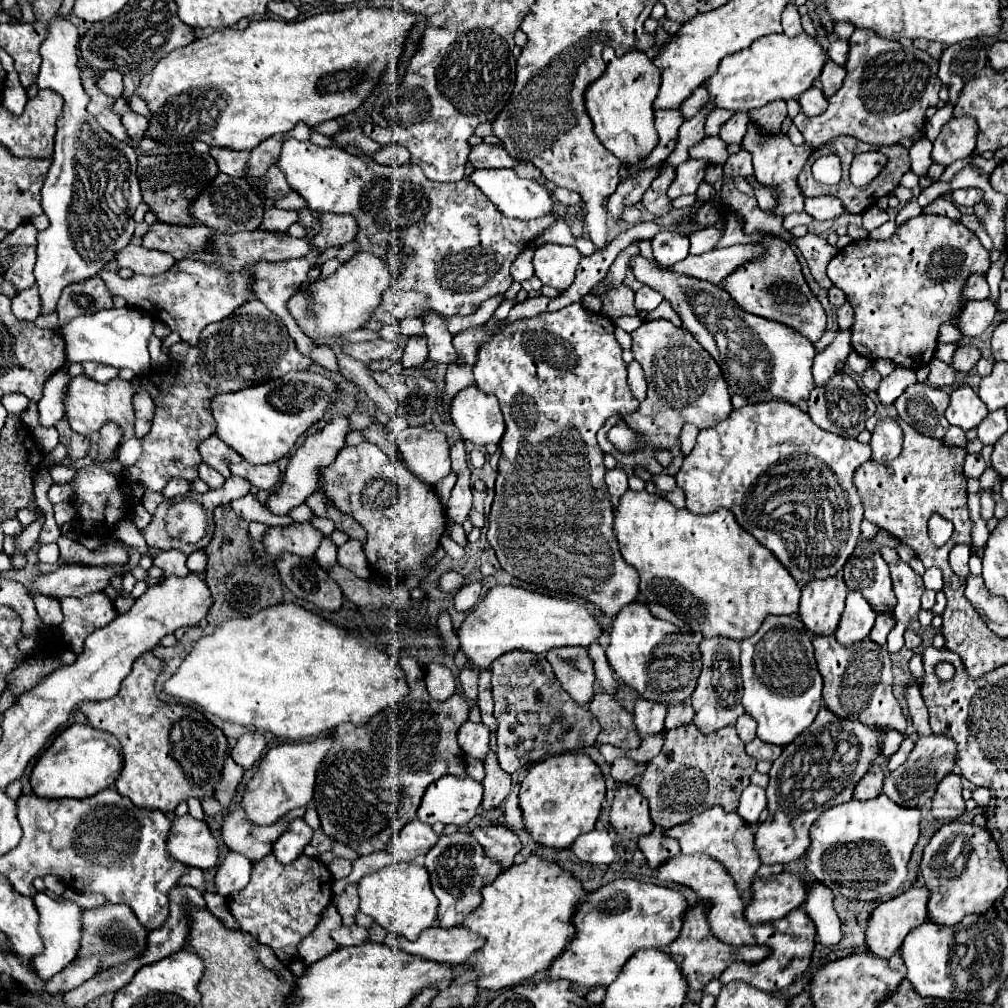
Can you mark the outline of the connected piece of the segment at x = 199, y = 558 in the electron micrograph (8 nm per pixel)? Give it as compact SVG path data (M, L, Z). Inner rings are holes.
M199 549L199 551L191 553L191 555L187 557L187 567L189 567L193 573L205 573L205 569L207 569L207 555L205 555L205 551Z

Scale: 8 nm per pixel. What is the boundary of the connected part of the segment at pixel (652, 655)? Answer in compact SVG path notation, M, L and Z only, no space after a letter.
M643 603L625 605L619 611L609 633L605 655L615 677L623 685L637 691L639 697L663 705L687 701L695 691L701 673L701 653L693 635L669 621L653 617L649 607Z

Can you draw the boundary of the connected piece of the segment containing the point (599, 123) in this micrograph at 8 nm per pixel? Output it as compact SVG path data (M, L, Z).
M629 51L611 61L605 73L591 83L585 93L587 111L593 119L597 139L621 159L623 167L631 165L631 161L639 161L639 157L647 157L647 153L659 143L653 127L653 101L659 85L659 69L651 59L643 51Z

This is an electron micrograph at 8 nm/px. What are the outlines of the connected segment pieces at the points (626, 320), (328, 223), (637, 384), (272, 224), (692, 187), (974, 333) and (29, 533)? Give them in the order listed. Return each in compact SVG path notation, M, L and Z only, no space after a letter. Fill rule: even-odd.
M619 317L619 321L615 321L615 325L621 327L623 331L627 331L627 333L633 333L641 323L643 321L639 317Z
M323 213L319 221L321 221L321 233L317 233L311 241L317 251L323 251L327 247L343 247L351 243L357 235L357 221L351 215Z
M635 360L629 363L629 387L635 393L645 393L645 389L647 389L647 383L643 379L643 369L637 365Z
M269 207L267 213L263 215L263 220L259 226L263 231L287 231L295 221L297 221L297 211L285 211L277 207Z
M687 159L687 161L679 163L675 181L669 187L669 199L675 199L679 195L695 193L697 187L699 187L699 183L705 177L705 167L707 165L709 163L705 159Z
M989 299L969 301L959 315L959 329L963 337L979 337L993 321L997 309Z
M39 511L37 515L39 515L41 519L35 521L35 523L31 523L31 525L29 525L29 527L15 539L15 547L17 547L17 551L27 551L27 549L31 549L33 543L37 541L37 535L39 535L39 531L41 531L41 523L43 523L43 511Z

